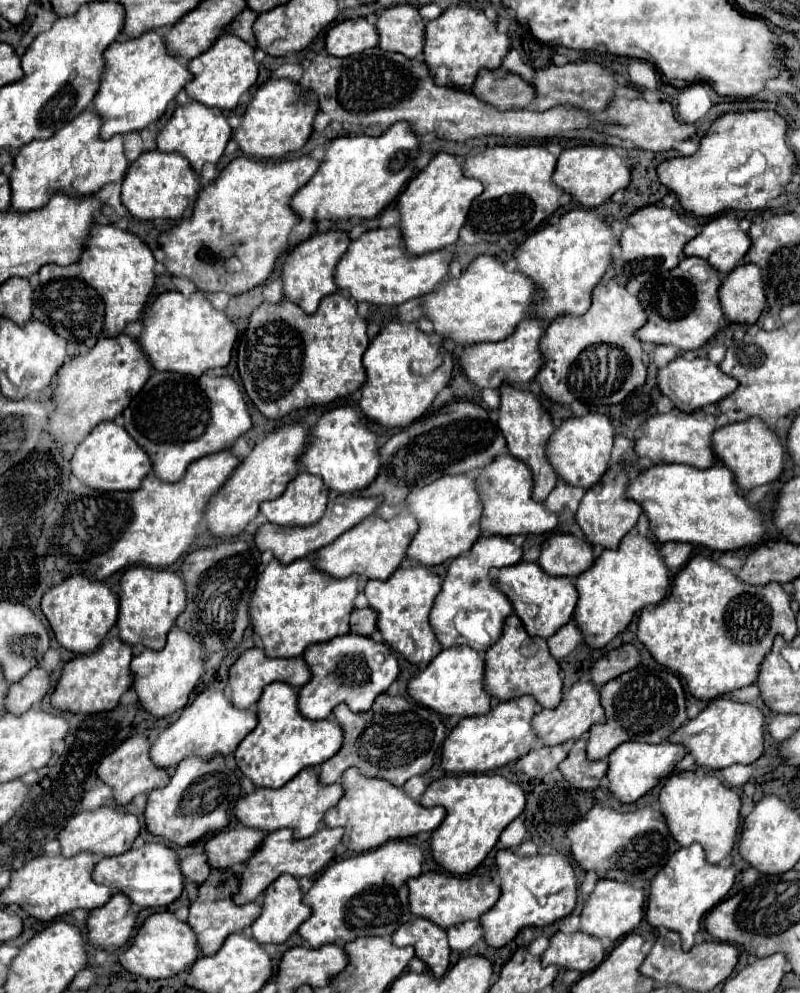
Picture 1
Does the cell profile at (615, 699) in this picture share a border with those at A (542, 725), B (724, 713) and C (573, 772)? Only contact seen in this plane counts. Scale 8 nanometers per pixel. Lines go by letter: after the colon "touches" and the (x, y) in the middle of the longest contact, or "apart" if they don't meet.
A: touches (604, 712)
B: touches (677, 728)
C: touches (589, 758)

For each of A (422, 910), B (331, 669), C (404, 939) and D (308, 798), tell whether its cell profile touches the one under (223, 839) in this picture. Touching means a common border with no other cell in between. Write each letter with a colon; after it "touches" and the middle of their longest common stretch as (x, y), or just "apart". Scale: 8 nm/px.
A: apart
B: apart
C: apart
D: touches (254, 827)

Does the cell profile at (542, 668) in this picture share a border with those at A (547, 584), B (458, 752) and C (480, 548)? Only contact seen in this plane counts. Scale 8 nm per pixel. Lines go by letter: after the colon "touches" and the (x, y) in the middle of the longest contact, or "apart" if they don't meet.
A: touches (523, 625)
B: touches (524, 695)
C: touches (500, 633)

